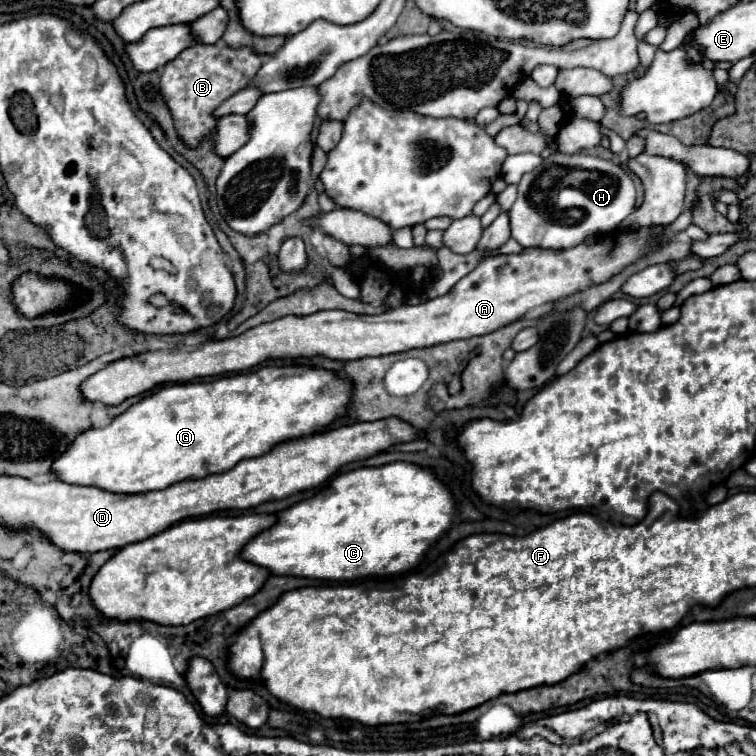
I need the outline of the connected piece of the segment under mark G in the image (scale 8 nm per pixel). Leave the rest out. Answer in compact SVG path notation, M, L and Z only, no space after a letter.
M266 366L254 374L238 374L212 382L170 384L130 406L108 426L80 432L80 436L76 436L76 440L52 462L50 472L66 484L94 486L104 488L106 492L138 494L164 490L182 480L198 480L208 474L224 472L244 458L262 456L284 440L318 432L344 416L350 390L352 386L344 378L308 366Z

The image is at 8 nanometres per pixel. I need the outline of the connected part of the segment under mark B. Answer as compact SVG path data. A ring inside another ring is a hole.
M216 42L190 46L164 66L164 72L160 76L160 92L174 116L178 136L186 142L186 146L196 148L206 132L214 132L216 118L212 118L212 110L242 90L258 72L260 62L260 56L250 48L234 50L222 42Z

